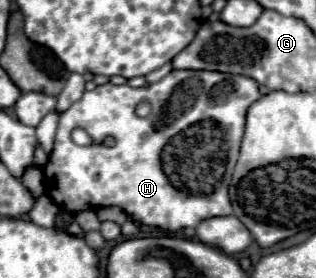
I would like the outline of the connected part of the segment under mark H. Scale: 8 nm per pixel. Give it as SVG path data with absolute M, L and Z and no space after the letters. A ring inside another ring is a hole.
M171 71L165 79L141 89L105 83L93 91L85 91L77 103L61 113L55 147L43 167L47 195L71 215L87 209L117 205L135 223L159 227L171 233L185 227L197 227L209 217L233 215L227 189L239 157L245 113L259 97L259 85L251 77L217 71ZM141 101L151 103L151 113L147 117L139 117L135 113L135 107ZM77 127L85 129L95 143L89 147L73 143L71 131ZM107 135L115 137L115 147L101 145L101 139Z

